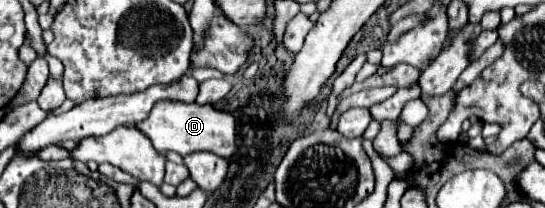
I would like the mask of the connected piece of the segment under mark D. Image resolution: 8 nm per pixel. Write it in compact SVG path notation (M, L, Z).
M159 101L151 115L137 125L137 129L141 129L161 153L177 151L183 157L195 151L209 151L219 157L231 157L235 153L235 117L227 111L215 109L213 105Z

